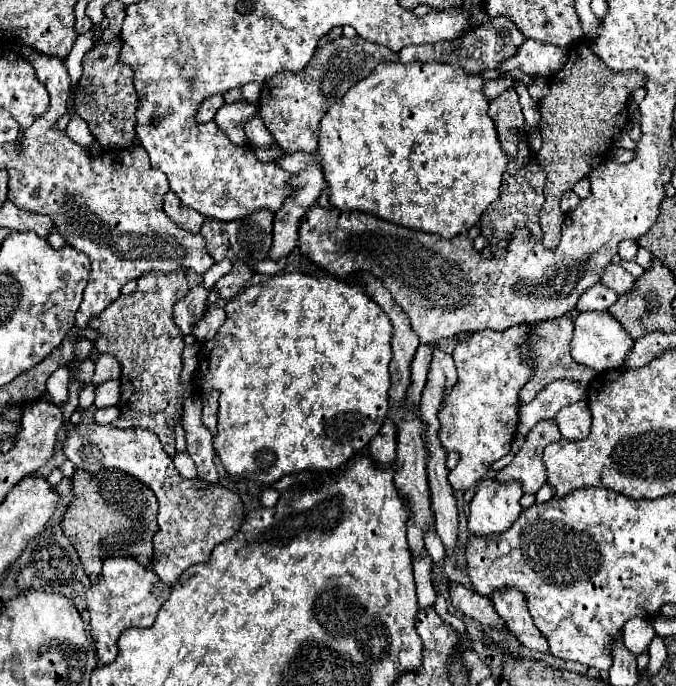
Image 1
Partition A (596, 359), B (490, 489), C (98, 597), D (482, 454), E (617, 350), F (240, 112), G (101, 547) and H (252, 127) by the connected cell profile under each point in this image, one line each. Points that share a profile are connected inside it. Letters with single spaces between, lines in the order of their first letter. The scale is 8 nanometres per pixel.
A E
B
C
D
F
G
H

